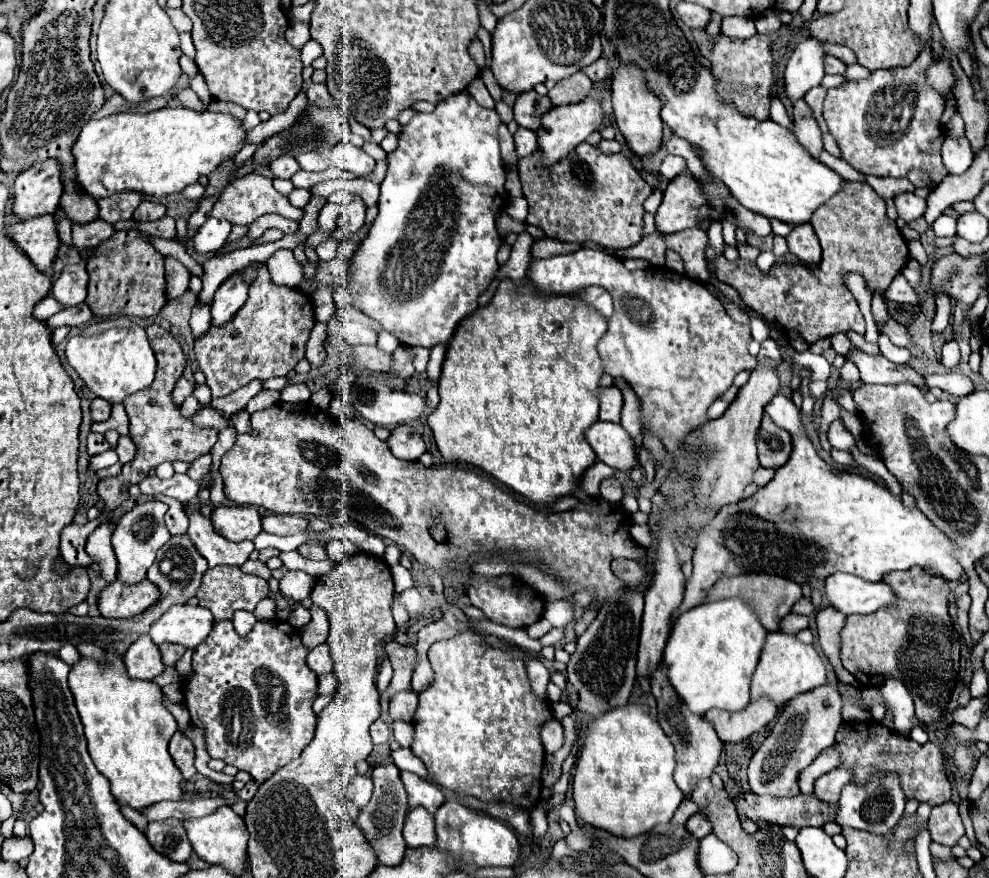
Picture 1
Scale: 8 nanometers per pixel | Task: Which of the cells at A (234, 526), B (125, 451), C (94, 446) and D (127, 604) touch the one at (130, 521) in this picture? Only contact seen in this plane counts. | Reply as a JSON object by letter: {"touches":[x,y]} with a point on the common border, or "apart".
{"A":"apart","B":"apart","C":"apart","D":{"touches":[130,583]}}

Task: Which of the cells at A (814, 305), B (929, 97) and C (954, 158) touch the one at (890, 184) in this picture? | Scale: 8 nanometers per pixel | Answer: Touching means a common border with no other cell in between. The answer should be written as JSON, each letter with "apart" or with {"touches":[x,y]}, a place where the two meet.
{"A":{"touches":[874,190]},"B":{"touches":[893,177]},"C":"apart"}

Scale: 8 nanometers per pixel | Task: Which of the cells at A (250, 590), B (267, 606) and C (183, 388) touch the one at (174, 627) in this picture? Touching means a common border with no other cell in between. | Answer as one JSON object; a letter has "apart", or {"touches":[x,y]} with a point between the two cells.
{"A":{"touches":[209,610]},"B":"apart","C":"apart"}

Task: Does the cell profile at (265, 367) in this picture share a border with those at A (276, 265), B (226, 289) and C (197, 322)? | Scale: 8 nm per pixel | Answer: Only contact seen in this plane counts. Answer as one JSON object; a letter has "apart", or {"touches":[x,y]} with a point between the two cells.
{"A":{"touches":[275,282]},"B":{"touches":[236,312]},"C":{"touches":[203,335]}}

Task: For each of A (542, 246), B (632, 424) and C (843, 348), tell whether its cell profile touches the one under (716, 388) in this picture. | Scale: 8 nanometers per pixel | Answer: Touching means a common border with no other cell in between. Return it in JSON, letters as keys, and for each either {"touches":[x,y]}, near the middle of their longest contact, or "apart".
{"A":{"touches":[557,255]},"B":{"touches":[636,397]},"C":"apart"}

